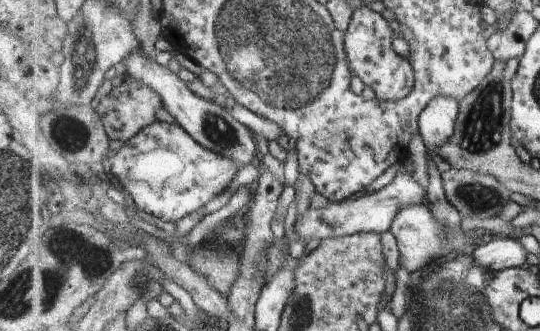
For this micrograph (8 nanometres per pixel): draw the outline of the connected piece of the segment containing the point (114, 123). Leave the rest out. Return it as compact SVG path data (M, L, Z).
M127 72L106 79L91 103L101 116L106 132L111 141L126 142L132 140L144 127L155 121L155 111L163 108L162 99L158 97L145 82L138 80Z

